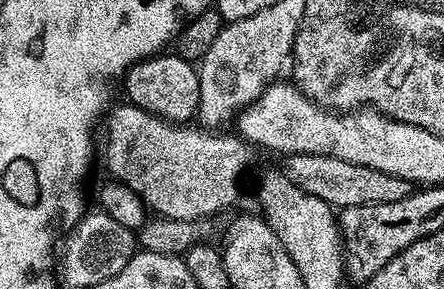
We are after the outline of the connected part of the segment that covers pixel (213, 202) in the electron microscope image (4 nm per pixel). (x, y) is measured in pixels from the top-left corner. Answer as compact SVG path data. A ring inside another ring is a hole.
M122 102L121 105L119 104L120 103L110 107L103 120L103 132L105 128L105 168L109 171L108 175L112 177L112 179L123 182L127 186L131 186L131 190L135 190L135 194L139 194L139 198L143 198L146 209L148 209L150 213L167 220L203 220L213 218L216 212L221 212L224 208L229 208L236 202L237 191L241 188L241 175L248 170L249 163L253 160L254 149L248 140L237 134L228 136L228 131L225 130L210 130L204 126L196 126L197 128L193 128L194 125L192 123L172 124L170 120L159 118L155 114L151 114L147 110L143 110L134 104L128 102Z

